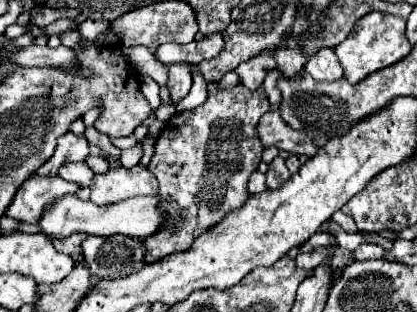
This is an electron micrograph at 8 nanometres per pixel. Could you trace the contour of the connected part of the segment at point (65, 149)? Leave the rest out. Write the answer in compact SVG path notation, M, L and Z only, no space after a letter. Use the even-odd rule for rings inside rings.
M69 131L69 133L65 133L65 137L59 137L55 155L45 165L41 165L41 169L37 171L37 175L55 177L57 169L63 163L67 163L67 161L83 161L87 155L89 155L89 141L85 139L85 135L77 137L77 135L73 135Z

